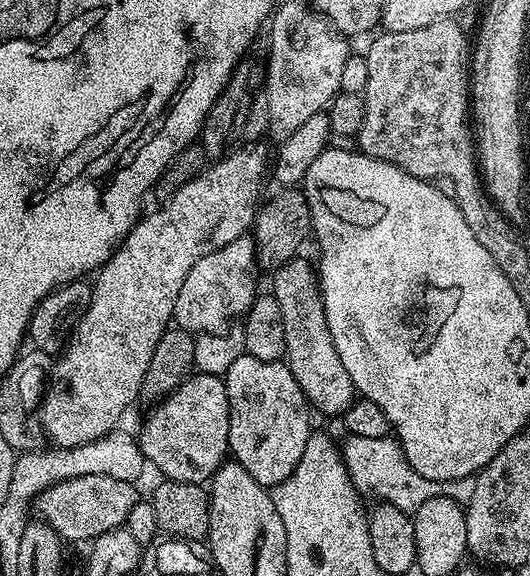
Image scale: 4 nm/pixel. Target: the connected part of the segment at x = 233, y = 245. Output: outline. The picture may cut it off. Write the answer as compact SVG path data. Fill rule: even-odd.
M247 235L233 239L231 243L225 243L225 247L197 259L197 263L193 263L193 271L185 275L181 291L177 291L174 324L178 328L188 329L192 335L217 333L230 326L234 317L242 318L255 302L255 273L255 243Z

